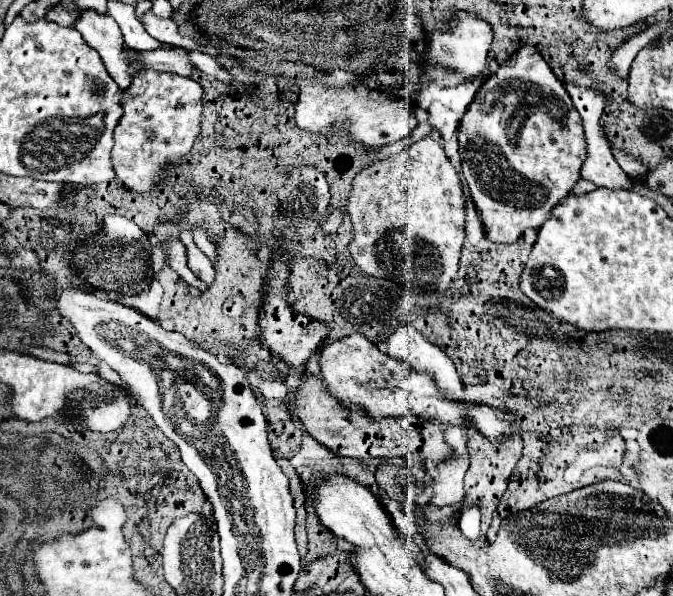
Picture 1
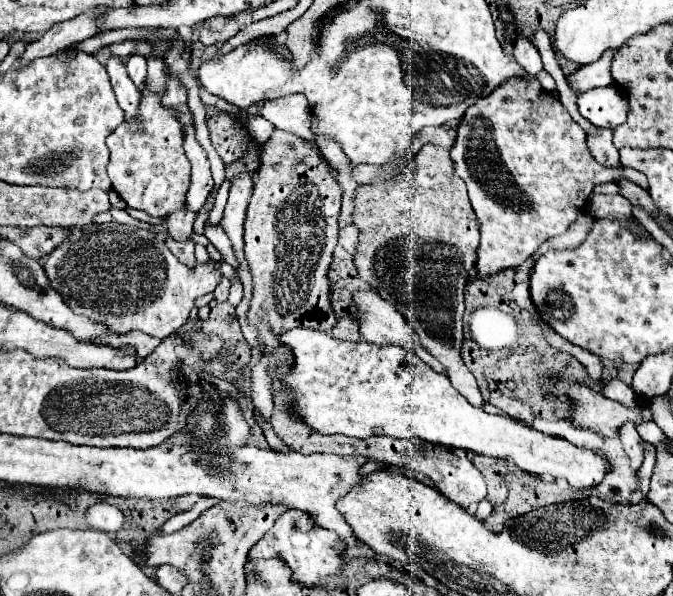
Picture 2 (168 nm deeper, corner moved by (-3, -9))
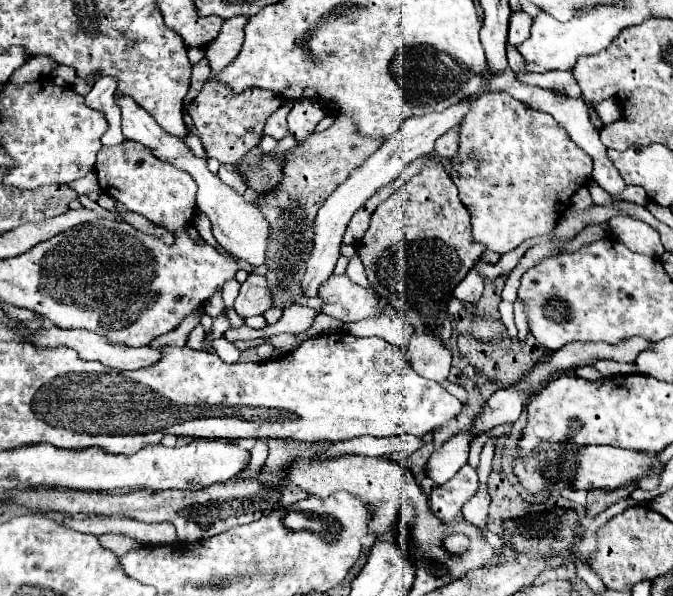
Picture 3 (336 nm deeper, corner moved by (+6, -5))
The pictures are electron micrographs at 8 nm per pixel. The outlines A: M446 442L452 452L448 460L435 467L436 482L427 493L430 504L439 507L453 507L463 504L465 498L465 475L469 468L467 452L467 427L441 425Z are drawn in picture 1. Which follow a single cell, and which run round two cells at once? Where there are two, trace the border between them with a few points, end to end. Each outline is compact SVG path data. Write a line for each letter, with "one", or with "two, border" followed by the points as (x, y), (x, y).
A: one

